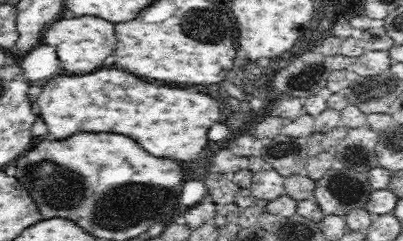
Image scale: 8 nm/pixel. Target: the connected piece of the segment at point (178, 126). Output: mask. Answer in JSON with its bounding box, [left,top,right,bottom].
[38,69,218,161]

